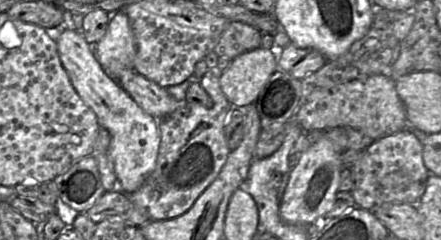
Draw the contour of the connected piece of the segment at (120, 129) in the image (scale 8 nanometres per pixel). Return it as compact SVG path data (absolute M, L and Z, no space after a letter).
M73 27L62 28L55 33L55 40L60 61L75 91L94 111L99 126L110 133L108 153L121 191L126 194L135 192L156 166L161 140L158 120L147 114L116 81L106 74L95 57L95 44L89 44L81 31Z

